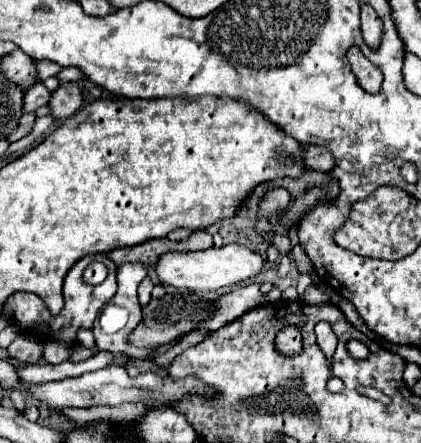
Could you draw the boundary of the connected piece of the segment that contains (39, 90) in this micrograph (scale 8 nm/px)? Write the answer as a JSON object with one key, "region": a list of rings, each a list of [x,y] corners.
{"region":[[[37,82],[35,86],[31,86],[27,92],[25,92],[25,98],[23,98],[23,114],[31,114],[35,112],[37,108],[45,106],[49,102],[49,96],[51,92],[43,86],[43,82]]]}

